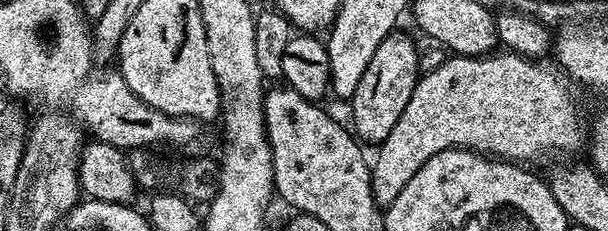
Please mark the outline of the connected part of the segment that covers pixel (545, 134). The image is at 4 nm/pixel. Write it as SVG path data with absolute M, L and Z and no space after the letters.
M496 51L483 57L461 57L452 55L449 61L441 63L437 69L426 72L419 78L413 95L398 123L386 139L375 150L376 161L371 162L372 194L377 205L386 207L402 195L402 187L418 175L422 163L438 151L447 149L471 149L493 159L513 163L544 161L547 157L568 157L586 145L586 125L576 110L576 101L568 94L566 86L552 69L531 57L522 57L511 51Z

